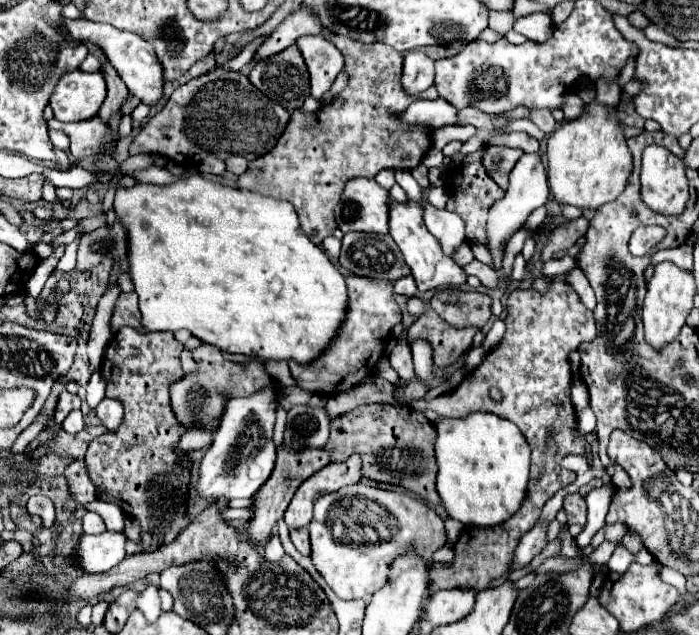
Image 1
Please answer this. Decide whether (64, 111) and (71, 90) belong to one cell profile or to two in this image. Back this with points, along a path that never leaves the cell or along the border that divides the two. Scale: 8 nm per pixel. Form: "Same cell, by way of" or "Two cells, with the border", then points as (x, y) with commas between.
Same cell, by way of (68, 113)

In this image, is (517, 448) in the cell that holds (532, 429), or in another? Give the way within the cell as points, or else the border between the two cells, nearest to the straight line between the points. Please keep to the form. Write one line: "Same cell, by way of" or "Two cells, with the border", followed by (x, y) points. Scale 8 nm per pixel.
Two cells, with the border (477, 412), (491, 412), (503, 419), (512, 421), (519, 427), (529, 444), (531, 464), (527, 492), (521, 503)

